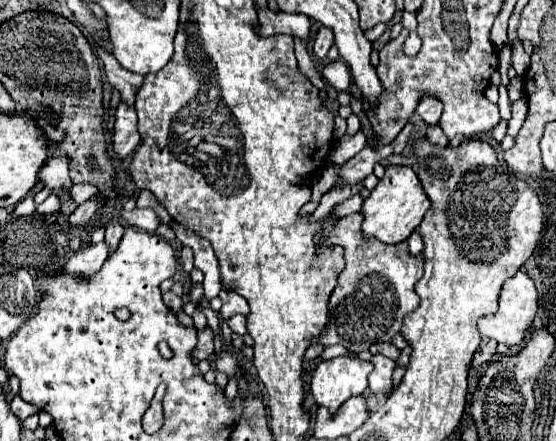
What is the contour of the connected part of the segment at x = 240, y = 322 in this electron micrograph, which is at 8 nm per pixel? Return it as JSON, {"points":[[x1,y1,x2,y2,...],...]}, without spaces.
{"points":[[242,314,232,316,232,320,228,320,228,326,230,326,230,330,232,330,234,334,244,336,244,334,246,334,246,316,242,316]]}

